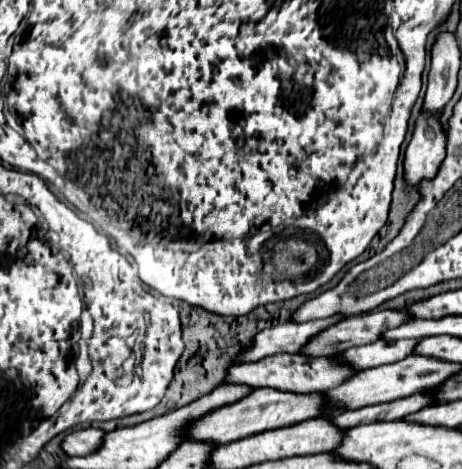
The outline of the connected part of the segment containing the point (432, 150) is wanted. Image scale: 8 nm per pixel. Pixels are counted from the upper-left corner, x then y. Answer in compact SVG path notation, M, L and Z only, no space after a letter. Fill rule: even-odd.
M421 110L413 138L405 150L405 180L411 186L419 186L421 180L433 178L437 168L445 158L445 132L441 126L441 116L425 118Z

